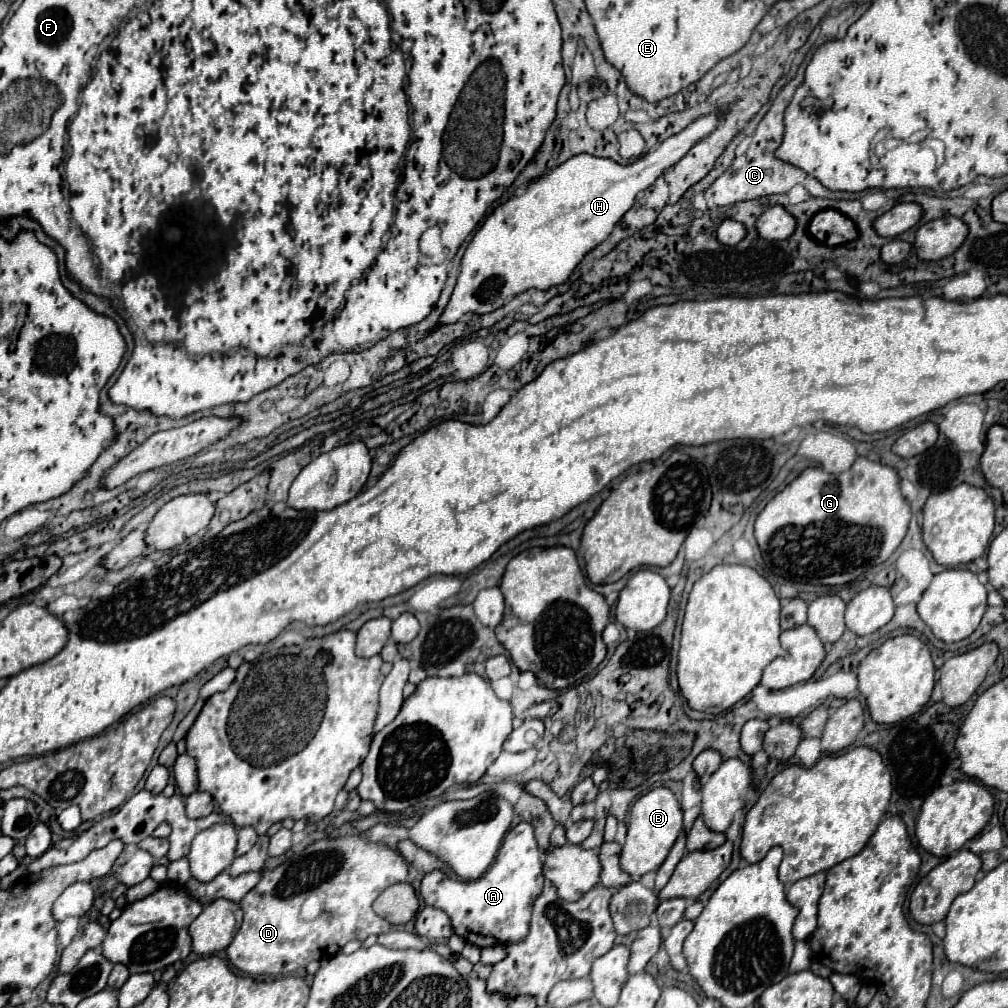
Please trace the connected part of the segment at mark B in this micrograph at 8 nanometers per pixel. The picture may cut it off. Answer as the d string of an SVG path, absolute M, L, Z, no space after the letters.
M663 786L647 792L631 808L627 822L627 842L621 852L621 868L633 878L639 878L647 872L655 872L667 858L669 850L673 848L677 836L681 834L681 828L683 828L683 812L679 808L675 794Z

